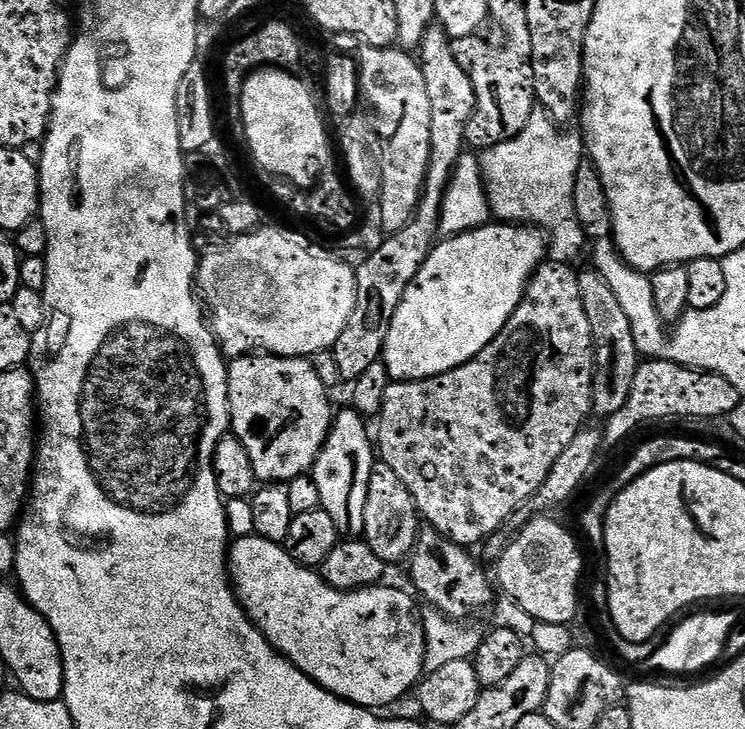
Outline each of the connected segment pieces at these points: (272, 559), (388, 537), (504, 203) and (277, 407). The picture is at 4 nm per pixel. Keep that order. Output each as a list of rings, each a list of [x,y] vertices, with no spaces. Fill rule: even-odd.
[[[247,534],[248,536],[240,536],[231,541],[228,549],[228,574],[232,582],[236,599],[240,605],[244,607],[244,613],[252,619],[257,630],[264,635],[280,651],[283,656],[294,666],[298,666],[298,670],[302,670],[314,682],[318,682],[326,690],[330,690],[336,696],[348,700],[352,704],[357,704],[363,708],[371,708],[373,710],[384,710],[387,704],[392,704],[395,700],[400,700],[408,691],[415,689],[419,685],[424,671],[424,630],[422,627],[422,616],[418,611],[416,613],[416,604],[403,592],[400,588],[384,588],[385,586],[373,586],[371,588],[357,588],[355,592],[343,592],[337,588],[330,587],[320,575],[319,571],[302,566],[298,562],[294,562],[294,558],[290,558],[290,554],[284,549],[283,544],[275,544],[266,538],[255,534]]]
[[[377,462],[370,478],[370,492],[366,498],[366,526],[362,539],[384,560],[385,565],[392,566],[399,560],[407,561],[412,555],[412,547],[416,545],[422,531],[422,517],[416,509],[410,490],[383,462]]]
[[[533,110],[530,122],[514,138],[479,153],[480,169],[484,171],[484,188],[488,191],[488,201],[492,215],[497,221],[521,225],[520,192],[536,192],[536,180],[574,180],[578,166],[586,159],[586,149],[579,131],[564,132],[561,125],[547,111]]]
[[[249,354],[228,364],[228,415],[231,435],[237,436],[254,462],[254,474],[260,482],[287,482],[311,473],[318,454],[328,440],[334,407],[328,401],[329,389],[314,374],[311,359],[295,356]]]

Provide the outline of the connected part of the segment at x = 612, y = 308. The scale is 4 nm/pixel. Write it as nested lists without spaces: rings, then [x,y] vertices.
[[[592,268],[581,271],[578,290],[586,306],[586,318],[590,318],[592,347],[596,350],[596,365],[592,371],[592,411],[597,417],[607,418],[626,406],[626,398],[630,398],[630,386],[634,386],[634,374],[642,363],[642,357],[636,350],[630,318],[626,318],[626,310],[622,310],[618,294],[610,290],[607,275]]]

